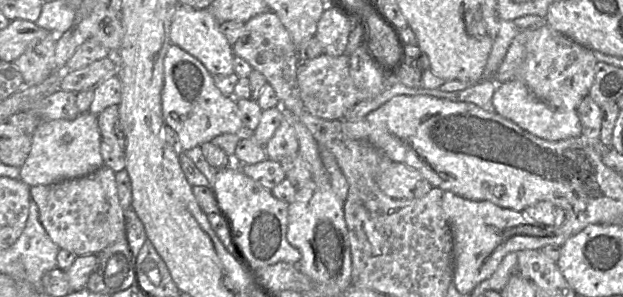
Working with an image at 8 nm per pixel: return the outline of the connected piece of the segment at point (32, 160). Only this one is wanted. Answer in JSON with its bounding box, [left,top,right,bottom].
[20,111,104,187]

